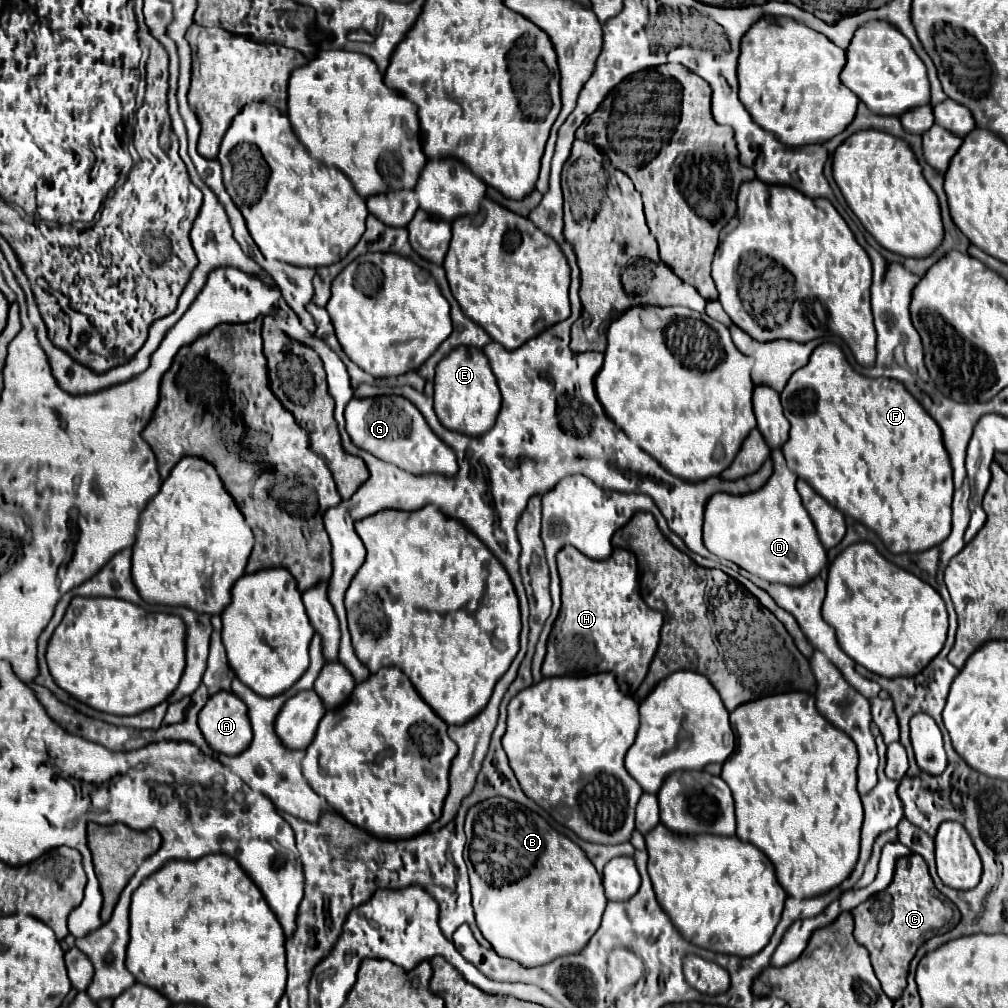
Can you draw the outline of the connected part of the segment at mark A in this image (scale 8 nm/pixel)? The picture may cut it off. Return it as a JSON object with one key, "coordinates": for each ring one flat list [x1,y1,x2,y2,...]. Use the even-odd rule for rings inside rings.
{"coordinates":[[216,692,198,714,198,724,216,752,240,754,252,742,246,704,234,692]]}

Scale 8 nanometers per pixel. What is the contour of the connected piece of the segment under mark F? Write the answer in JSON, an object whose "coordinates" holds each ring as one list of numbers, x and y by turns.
{"coordinates":[[824,342,820,344,812,356,810,362,796,370,792,374,792,378,788,380,786,388,780,394,782,398,782,406,784,406,784,416,790,422,790,438,788,442,782,446,784,458,790,466,790,470,806,480,822,498,826,498,832,506,836,506,838,510,842,510,846,516,866,524,868,528,872,528,882,542,886,544,886,548,894,554,902,554,902,552,922,552,928,550,940,542,944,542,944,538,948,538,950,534,950,518,952,518,952,494,954,494,954,484,952,484,952,466,950,466,950,456,944,448,944,440,942,440,942,430,936,426,936,422,930,418,930,414,926,414,926,410,920,406,920,402,914,400,914,396,904,388,902,382,898,380,890,380,890,378,866,378,862,374,858,374,846,360,844,352,840,346,832,344,832,342]]}

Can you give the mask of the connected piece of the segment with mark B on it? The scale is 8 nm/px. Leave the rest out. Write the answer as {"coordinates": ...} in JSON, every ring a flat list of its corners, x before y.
{"coordinates":[[488,798,474,804,466,816,466,864,472,886,472,906,478,928,492,948,522,966,540,966,558,956,580,952,594,932,606,908,602,878,584,850,558,834,540,814,508,798]]}

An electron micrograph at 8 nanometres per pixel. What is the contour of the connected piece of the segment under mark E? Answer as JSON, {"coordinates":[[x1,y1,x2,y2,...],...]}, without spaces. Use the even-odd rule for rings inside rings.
{"coordinates":[[458,346,436,366,434,410,448,430,468,436,486,434,486,430,494,426,500,410,500,388,482,350,474,346]]}

